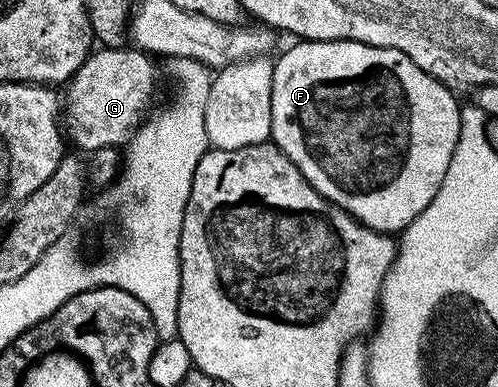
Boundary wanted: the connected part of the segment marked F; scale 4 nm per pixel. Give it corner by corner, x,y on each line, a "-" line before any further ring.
299,41
296,47
291,47
278,60
274,60
273,81
271,82
271,139
275,146
280,147
301,169
301,173
317,189
321,197
325,197
334,205
349,213
358,223
363,223
369,229
384,233
402,233
407,226
422,213
437,197
437,189
441,189
441,181
445,181
445,173
449,173
449,161
453,161
453,153
459,140
459,113
461,103
458,103
451,88
438,83
425,69
413,62
405,53
392,47
371,47
367,43
340,41
338,43
320,43
318,41

